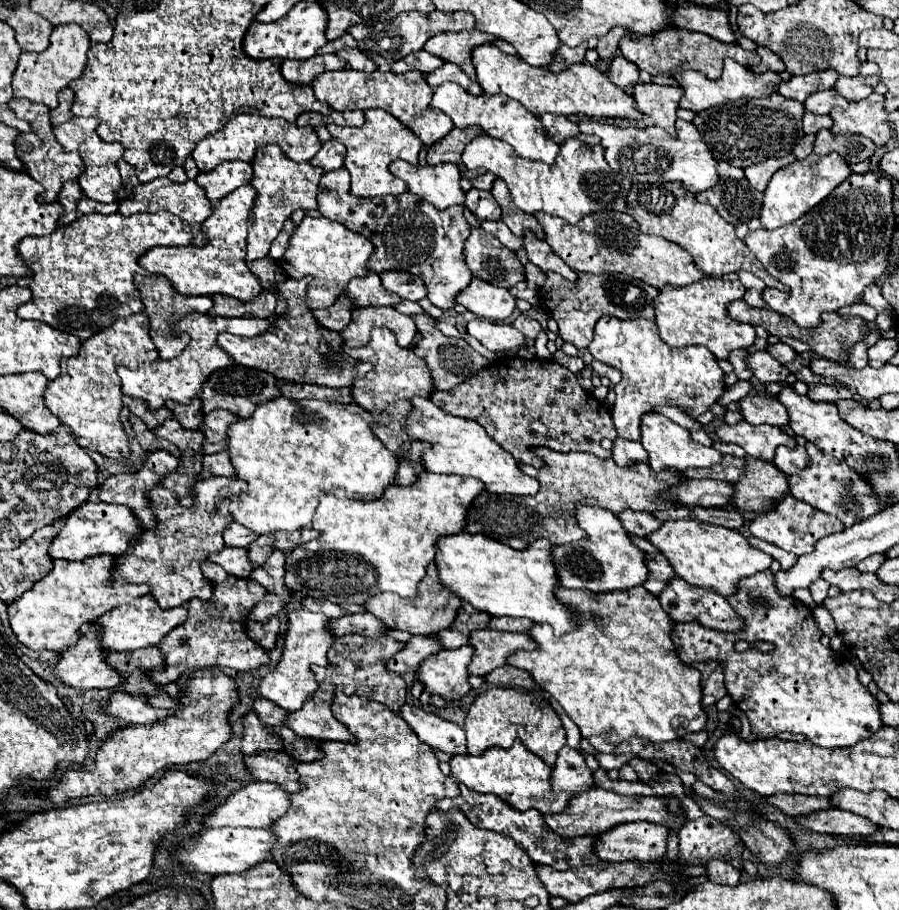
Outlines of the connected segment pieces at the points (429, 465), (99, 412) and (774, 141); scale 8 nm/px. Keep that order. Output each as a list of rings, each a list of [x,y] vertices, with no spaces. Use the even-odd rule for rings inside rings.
[[[423,397],[411,399],[411,405],[413,407],[407,415],[405,431],[409,437],[427,441],[431,445],[431,449],[423,449],[421,453],[421,463],[427,471],[475,477],[483,481],[485,491],[497,495],[535,495],[539,491],[539,483],[533,477],[521,473],[517,459],[503,451],[493,439],[489,439],[479,423],[463,417],[451,417]]]
[[[139,313],[119,319],[119,323],[111,323],[111,327],[105,327],[91,339],[83,341],[79,355],[63,359],[61,373],[55,381],[47,383],[43,401],[49,411],[65,427],[69,427],[69,431],[75,435],[75,441],[83,449],[93,449],[111,459],[129,457],[129,441],[119,419],[119,411],[123,409],[123,393],[115,367],[125,365],[135,369],[139,365],[153,363],[155,359],[159,359],[159,353],[155,351],[155,345],[149,337],[147,315]]]
[[[771,93],[763,99],[725,103],[719,107],[711,107],[711,111],[701,111],[695,115],[693,125],[713,151],[715,161],[725,161],[733,167],[745,169],[769,157],[789,155],[803,137],[803,113],[803,103]]]

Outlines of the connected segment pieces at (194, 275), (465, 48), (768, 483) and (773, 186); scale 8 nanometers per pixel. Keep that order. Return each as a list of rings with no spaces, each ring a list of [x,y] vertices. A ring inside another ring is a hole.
[[[243,185],[231,195],[225,195],[213,205],[211,215],[203,221],[201,233],[207,235],[209,243],[205,247],[151,247],[139,257],[139,265],[149,271],[163,275],[171,281],[173,289],[181,295],[227,295],[239,301],[249,301],[261,293],[259,279],[249,271],[245,263],[245,237],[247,237],[247,217],[255,203],[255,189]]]
[[[447,31],[447,33],[439,33],[433,35],[427,43],[425,43],[425,51],[429,51],[431,55],[441,57],[443,61],[455,63],[459,65],[471,79],[475,79],[475,69],[471,63],[471,49],[475,45],[483,45],[493,41],[491,35],[481,33],[481,31]]]
[[[745,455],[745,471],[735,481],[735,507],[741,511],[767,513],[771,501],[789,493],[787,475],[773,463]]]
[[[811,153],[803,161],[793,161],[791,165],[779,169],[771,177],[771,183],[767,185],[767,189],[763,191],[763,205],[759,213],[761,225],[765,229],[777,229],[793,223],[795,219],[803,217],[809,209],[813,209],[817,203],[821,203],[849,175],[851,175],[851,169],[847,161],[837,153],[829,153],[825,157],[817,157]]]

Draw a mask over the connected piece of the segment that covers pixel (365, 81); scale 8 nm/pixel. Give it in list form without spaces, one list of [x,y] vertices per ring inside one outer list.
[[[353,69],[327,71],[323,75],[317,75],[311,87],[313,87],[315,97],[319,101],[325,101],[335,111],[347,111],[347,109],[367,111],[371,107],[389,111],[395,119],[399,119],[405,127],[409,127],[409,131],[413,131],[415,137],[427,147],[443,139],[453,129],[451,119],[443,111],[435,111],[429,105],[433,91],[427,85],[423,73],[419,71],[407,71],[401,75],[391,73],[391,71],[385,71],[385,73],[383,71],[363,73],[363,71],[353,71]]]

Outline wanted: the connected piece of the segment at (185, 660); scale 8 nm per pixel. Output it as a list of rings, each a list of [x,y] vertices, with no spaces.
[[[205,561],[201,565],[203,575],[213,583],[213,595],[207,601],[201,599],[191,599],[187,607],[187,623],[181,623],[159,643],[159,651],[163,653],[165,665],[161,671],[151,671],[149,677],[157,685],[173,683],[177,681],[183,673],[191,673],[195,669],[205,669],[205,667],[219,667],[219,669],[237,669],[237,671],[251,671],[257,669],[265,663],[269,663],[269,655],[263,647],[255,645],[247,631],[243,631],[243,621],[247,619],[247,611],[265,595],[265,589],[247,579],[239,579],[235,575],[229,575],[223,571],[223,567]]]

